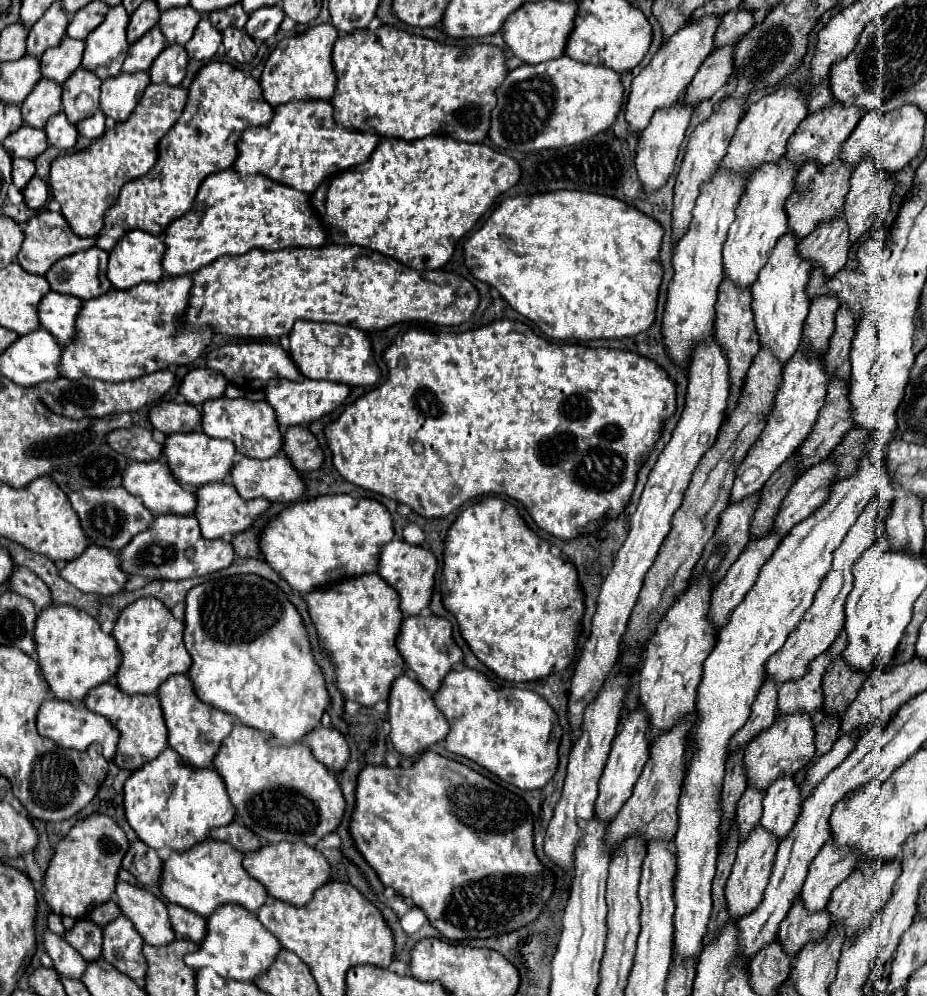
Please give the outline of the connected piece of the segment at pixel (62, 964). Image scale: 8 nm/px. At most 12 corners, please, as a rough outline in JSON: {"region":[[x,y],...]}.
{"region":[[42,933],[58,973],[82,977],[86,961],[62,937]]}

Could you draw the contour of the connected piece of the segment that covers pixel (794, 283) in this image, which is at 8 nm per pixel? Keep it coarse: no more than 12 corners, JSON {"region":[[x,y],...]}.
{"region":[[786,233],[756,285],[760,347],[784,365],[808,315],[812,265]]}

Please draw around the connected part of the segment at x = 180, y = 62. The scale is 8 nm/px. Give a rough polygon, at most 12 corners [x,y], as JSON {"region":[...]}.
{"region":[[168,45],[148,71],[150,81],[180,85],[186,49]]}

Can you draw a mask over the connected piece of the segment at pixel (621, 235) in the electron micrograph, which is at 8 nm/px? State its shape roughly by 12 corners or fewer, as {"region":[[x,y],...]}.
{"region":[[506,197],[464,265],[546,337],[654,323],[664,229],[616,197]]}

